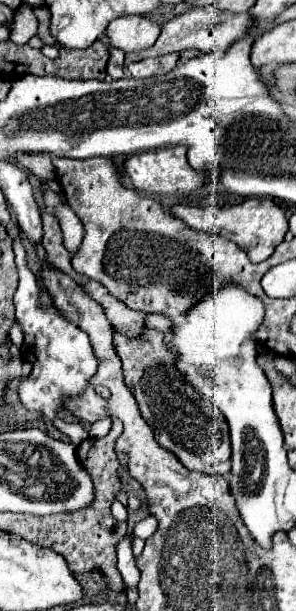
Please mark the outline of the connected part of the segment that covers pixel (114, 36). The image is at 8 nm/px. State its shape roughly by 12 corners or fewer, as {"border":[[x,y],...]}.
{"border":[[120,16],[106,28],[112,48],[150,48],[160,26],[146,16]]}

